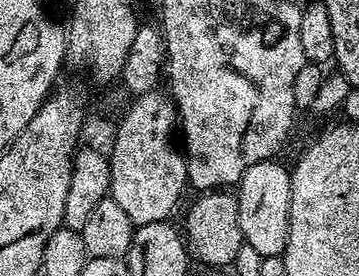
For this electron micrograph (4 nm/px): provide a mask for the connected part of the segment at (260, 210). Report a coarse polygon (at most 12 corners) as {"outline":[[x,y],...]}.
{"outline":[[256,162],[236,184],[240,234],[262,257],[288,246],[291,169]]}

